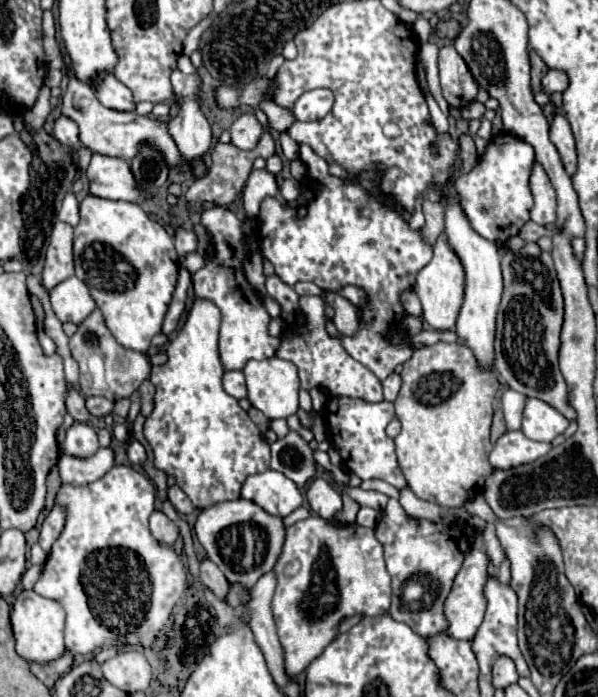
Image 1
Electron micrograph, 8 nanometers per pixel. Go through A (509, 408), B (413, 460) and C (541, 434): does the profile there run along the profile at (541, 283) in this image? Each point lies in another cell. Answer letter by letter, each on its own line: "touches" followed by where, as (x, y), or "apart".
A: touches (516, 391)
B: touches (498, 375)
C: touches (552, 406)

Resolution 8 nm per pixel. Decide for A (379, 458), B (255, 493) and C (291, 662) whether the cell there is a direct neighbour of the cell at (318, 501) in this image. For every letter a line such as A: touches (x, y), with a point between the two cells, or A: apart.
A: apart
B: touches (304, 496)
C: touches (322, 517)

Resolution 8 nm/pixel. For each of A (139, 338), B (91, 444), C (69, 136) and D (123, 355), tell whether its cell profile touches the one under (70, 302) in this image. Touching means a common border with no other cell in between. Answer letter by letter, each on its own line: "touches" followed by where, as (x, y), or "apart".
A: touches (88, 288)
B: apart
C: apart
D: touches (86, 317)

